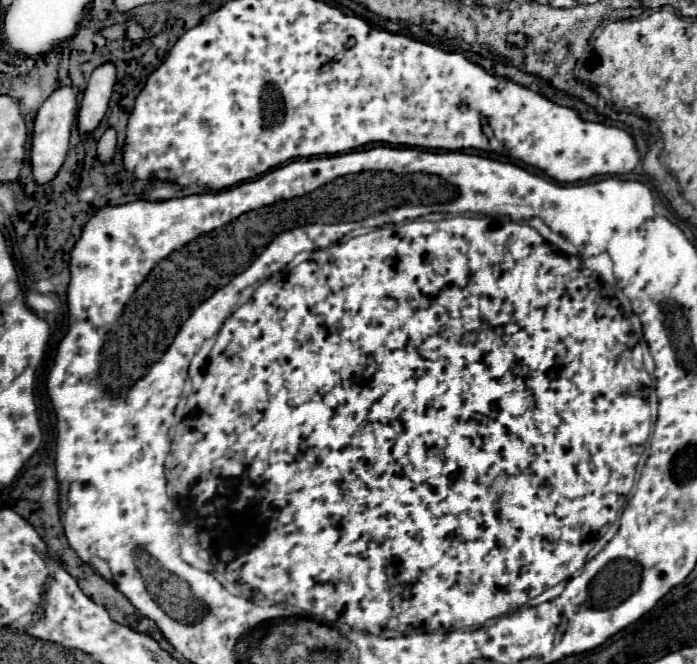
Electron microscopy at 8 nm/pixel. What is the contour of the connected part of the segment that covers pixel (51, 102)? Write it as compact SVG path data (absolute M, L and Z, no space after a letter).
M61 87L57 89L37 111L33 121L33 133L31 133L31 147L29 147L29 169L31 169L31 181L35 185L45 185L55 179L59 173L67 149L69 149L69 135L75 123L75 89Z

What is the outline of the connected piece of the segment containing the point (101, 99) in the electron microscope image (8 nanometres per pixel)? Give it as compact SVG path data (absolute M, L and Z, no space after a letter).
M105 63L93 71L77 113L77 127L81 135L93 133L101 123L101 119L105 117L113 83L115 83L115 67L111 63Z

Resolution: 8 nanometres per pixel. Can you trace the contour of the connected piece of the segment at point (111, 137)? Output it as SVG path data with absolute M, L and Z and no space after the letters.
M107 129L105 135L99 139L97 143L97 155L99 161L103 165L111 165L115 155L117 155L117 137L115 137L115 129Z

